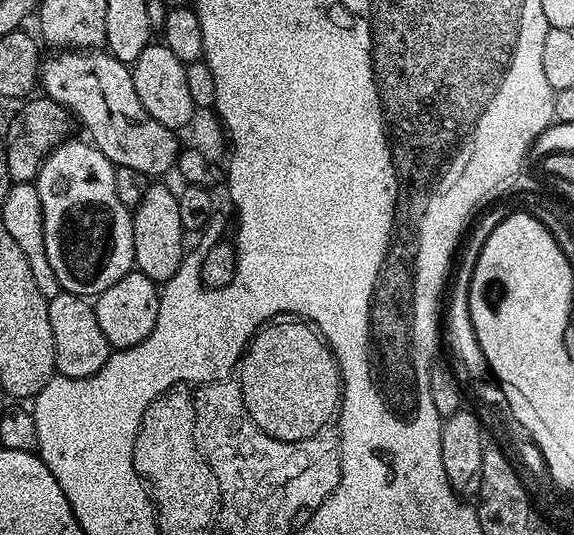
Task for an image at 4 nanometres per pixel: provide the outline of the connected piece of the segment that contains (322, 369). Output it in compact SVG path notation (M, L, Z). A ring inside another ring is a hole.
M273 321L261 328L249 341L241 355L239 382L243 393L243 405L263 433L279 441L294 443L320 435L329 422L334 422L341 405L341 370L333 351L321 332L305 321Z

